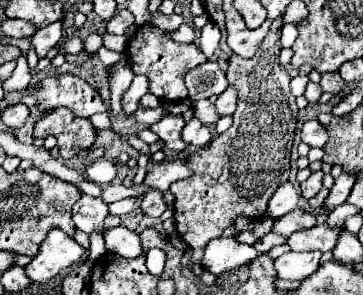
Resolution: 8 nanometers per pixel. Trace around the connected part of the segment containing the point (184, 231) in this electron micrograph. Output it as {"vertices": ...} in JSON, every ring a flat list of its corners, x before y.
{"vertices":[[274,19,270,33,262,41,260,51,252,59,240,59,234,53,228,53,228,83,238,91,238,107,234,111,234,123,226,133,220,133,216,139,212,139,210,147,198,149,196,153,186,157,188,167,192,169,192,177,180,179,172,183,170,193,174,195,174,219,176,219,176,231,180,237,194,249,192,261,202,259,202,249,210,239,216,239,222,235,222,231,232,225,234,215,246,215,260,219,266,211,266,203,276,191,276,187,284,181,288,181,290,175,290,149,294,141,296,131,296,101,290,95,290,75,280,67,278,53,280,53,280,27,282,19]]}

